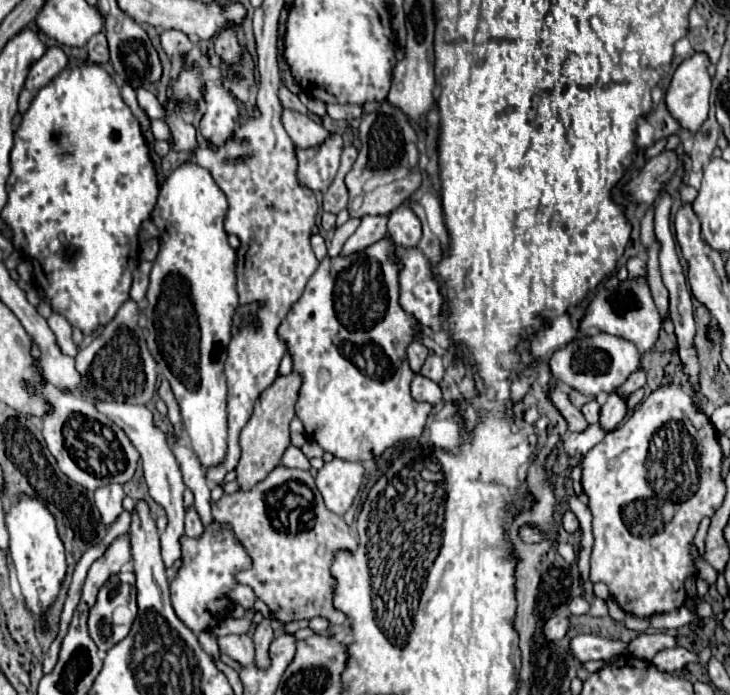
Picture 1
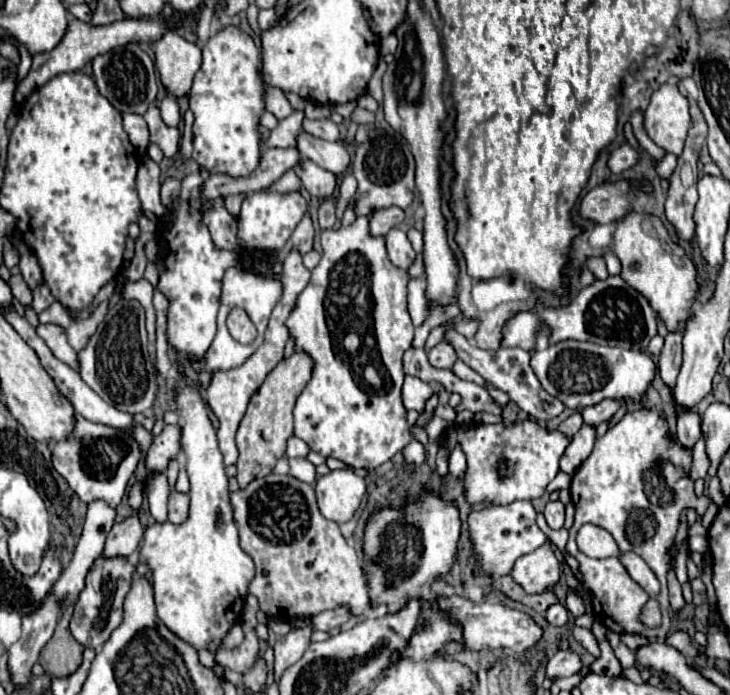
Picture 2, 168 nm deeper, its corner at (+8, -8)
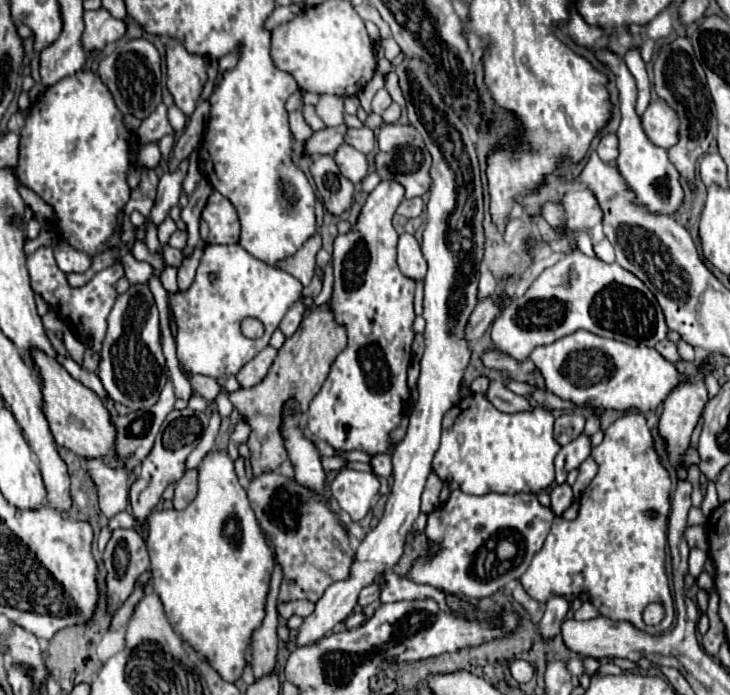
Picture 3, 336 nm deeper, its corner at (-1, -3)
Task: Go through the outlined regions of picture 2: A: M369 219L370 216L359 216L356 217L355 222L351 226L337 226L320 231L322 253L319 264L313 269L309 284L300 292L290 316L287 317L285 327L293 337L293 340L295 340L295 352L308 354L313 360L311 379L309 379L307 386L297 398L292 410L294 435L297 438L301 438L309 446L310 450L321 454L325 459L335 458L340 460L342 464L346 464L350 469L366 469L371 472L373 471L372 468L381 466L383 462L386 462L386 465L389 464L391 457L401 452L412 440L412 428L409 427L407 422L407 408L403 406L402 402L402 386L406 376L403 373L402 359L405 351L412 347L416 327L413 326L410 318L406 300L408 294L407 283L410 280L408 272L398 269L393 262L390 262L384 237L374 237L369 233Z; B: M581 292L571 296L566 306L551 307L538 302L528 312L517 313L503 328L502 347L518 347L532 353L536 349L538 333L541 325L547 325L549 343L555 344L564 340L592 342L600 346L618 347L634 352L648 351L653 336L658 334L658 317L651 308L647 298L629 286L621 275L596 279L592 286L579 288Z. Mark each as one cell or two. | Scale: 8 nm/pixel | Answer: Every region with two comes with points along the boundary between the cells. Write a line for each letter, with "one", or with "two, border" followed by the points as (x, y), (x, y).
A: one
B: one

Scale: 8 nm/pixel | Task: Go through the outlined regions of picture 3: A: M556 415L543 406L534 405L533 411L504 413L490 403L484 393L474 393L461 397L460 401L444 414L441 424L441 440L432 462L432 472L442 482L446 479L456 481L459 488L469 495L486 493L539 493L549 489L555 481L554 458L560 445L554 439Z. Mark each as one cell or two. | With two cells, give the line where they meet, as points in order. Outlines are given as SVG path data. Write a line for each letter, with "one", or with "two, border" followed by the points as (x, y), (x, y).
A: one

